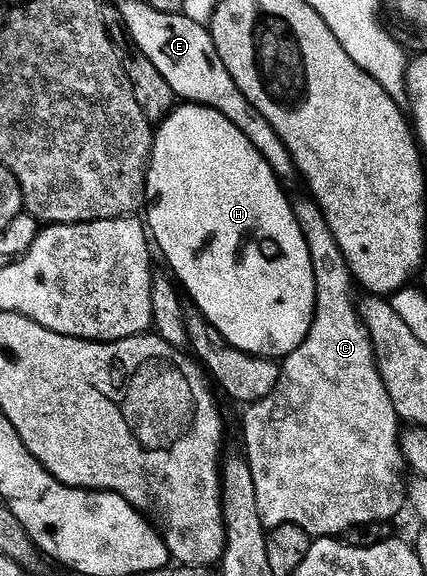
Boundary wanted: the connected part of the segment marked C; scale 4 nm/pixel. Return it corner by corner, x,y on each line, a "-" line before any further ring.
309,195
294,197
290,202
292,211
296,215
296,223
300,223
300,235
304,235
304,243
308,243
308,255
312,259
312,279
314,280
314,318
304,335
304,339
298,346
285,357
281,358
278,370
278,382
276,387
264,399
249,402
242,413
242,445
244,456
248,467
252,471
252,487
256,487
256,511
260,515
263,526
267,530
274,529
284,523
298,525
311,538
332,537
345,534
347,529
353,529
356,525
371,525
377,521
395,520
401,509
407,504
406,484
407,478
402,477
404,462
402,459
401,447
399,445
400,418
393,410
392,401
388,397
384,383
381,381
380,371
374,362
373,349
370,346
368,331
365,323
358,313
356,296
354,297
355,282
350,276
350,264
344,259
340,247
336,243
336,235
332,235
332,227
323,219
320,207
315,203
314,198

